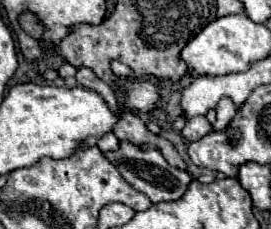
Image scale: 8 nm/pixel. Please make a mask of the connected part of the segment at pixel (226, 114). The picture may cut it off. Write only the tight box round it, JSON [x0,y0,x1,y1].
[214,99,236,129]

